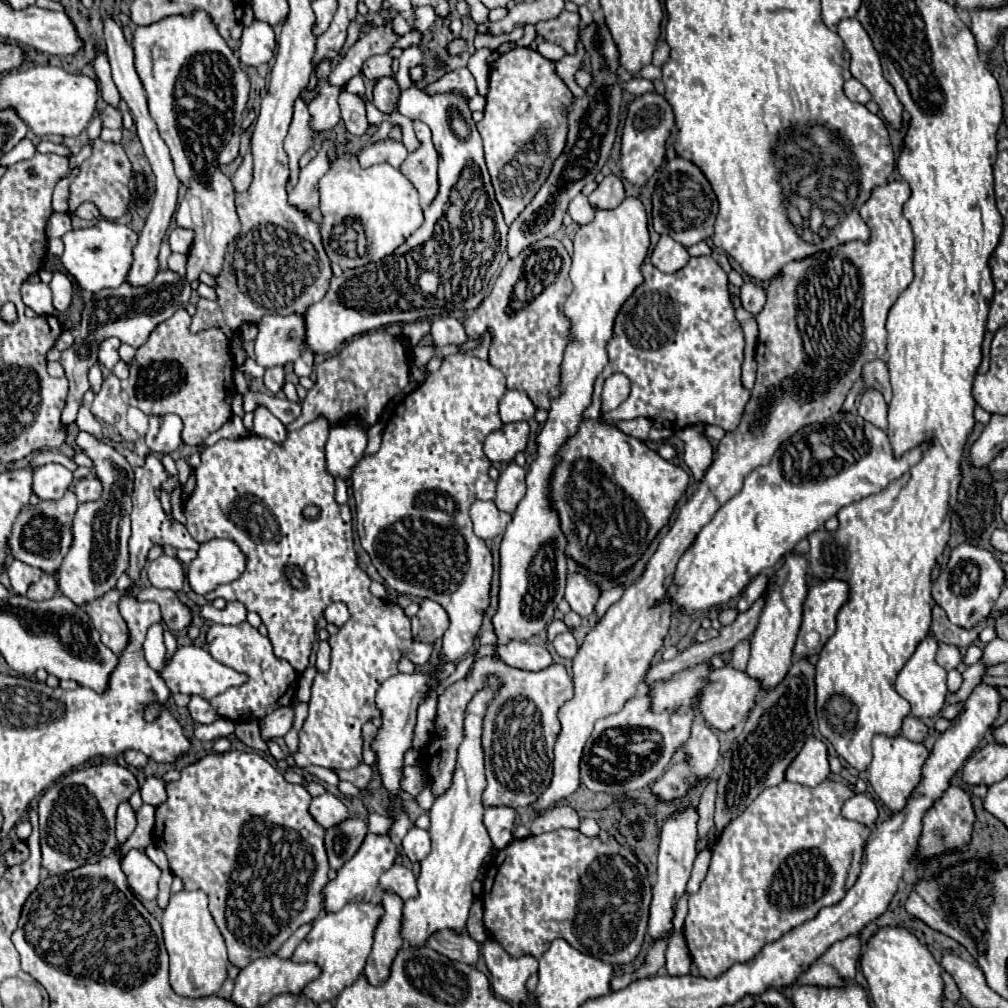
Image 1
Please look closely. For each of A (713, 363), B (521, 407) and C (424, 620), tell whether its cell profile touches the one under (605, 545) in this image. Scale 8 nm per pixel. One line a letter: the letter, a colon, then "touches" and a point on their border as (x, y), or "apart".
A: touches (594, 419)
B: apart
C: apart

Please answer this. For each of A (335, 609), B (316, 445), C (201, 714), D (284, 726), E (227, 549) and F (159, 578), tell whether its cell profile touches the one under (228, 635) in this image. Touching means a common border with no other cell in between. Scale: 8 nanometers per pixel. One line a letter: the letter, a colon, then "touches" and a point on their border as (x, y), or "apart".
A: apart
B: touches (278, 656)
C: touches (216, 708)
D: touches (278, 705)
E: apart
F: apart

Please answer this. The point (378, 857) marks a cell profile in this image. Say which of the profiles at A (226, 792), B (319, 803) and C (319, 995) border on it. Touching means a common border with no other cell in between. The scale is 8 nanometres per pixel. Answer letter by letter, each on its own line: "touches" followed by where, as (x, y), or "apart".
A: touches (323, 895)
B: apart
C: touches (349, 903)

